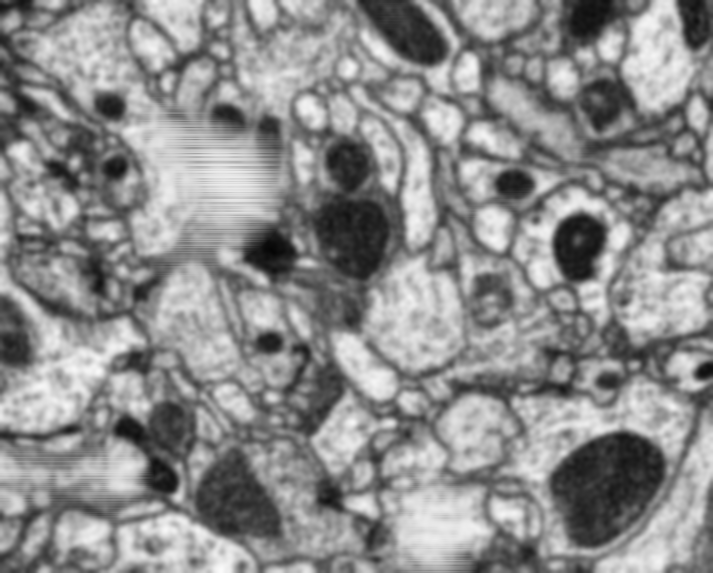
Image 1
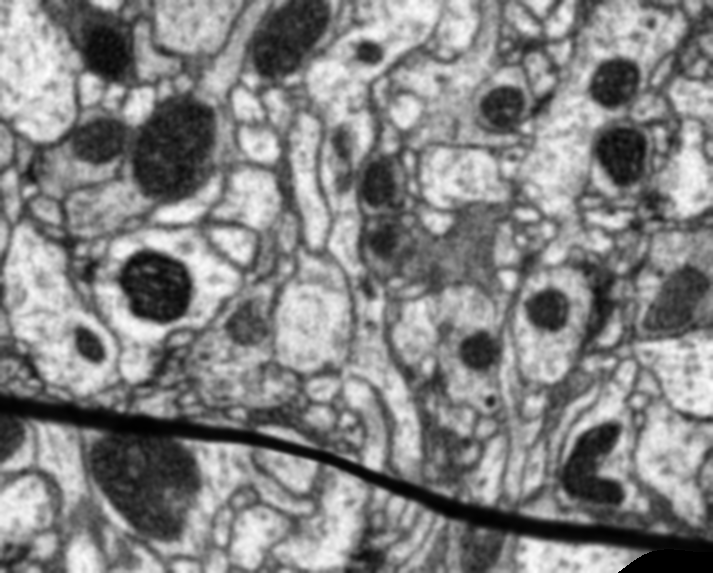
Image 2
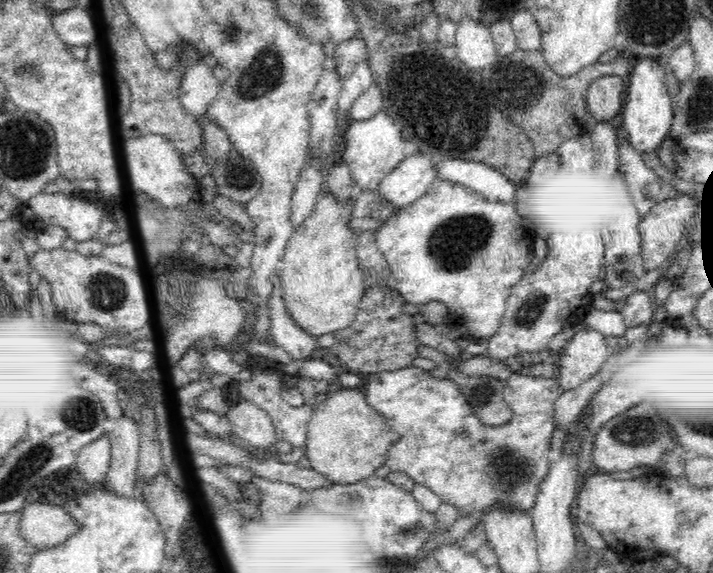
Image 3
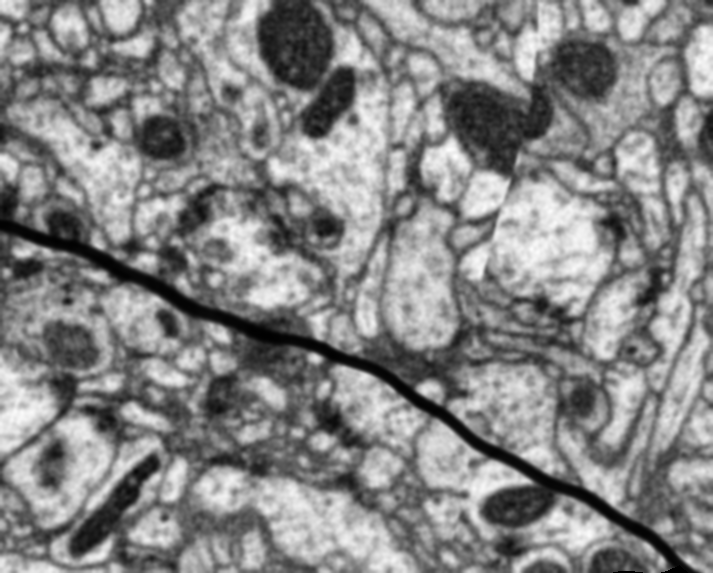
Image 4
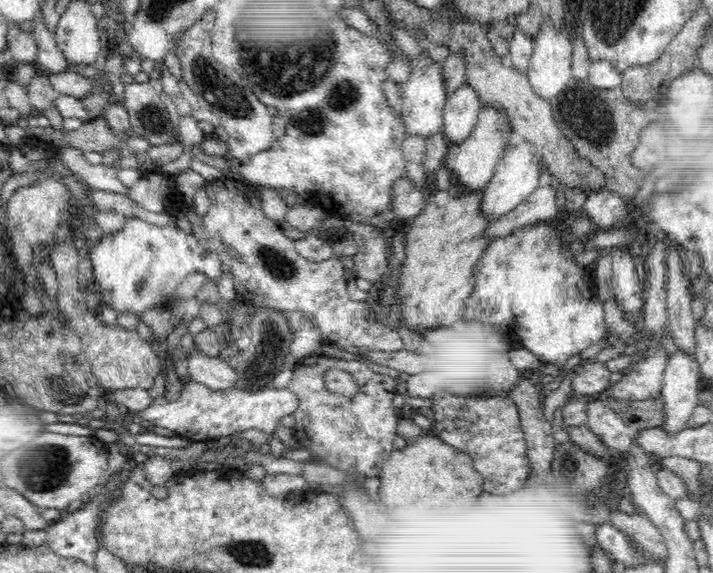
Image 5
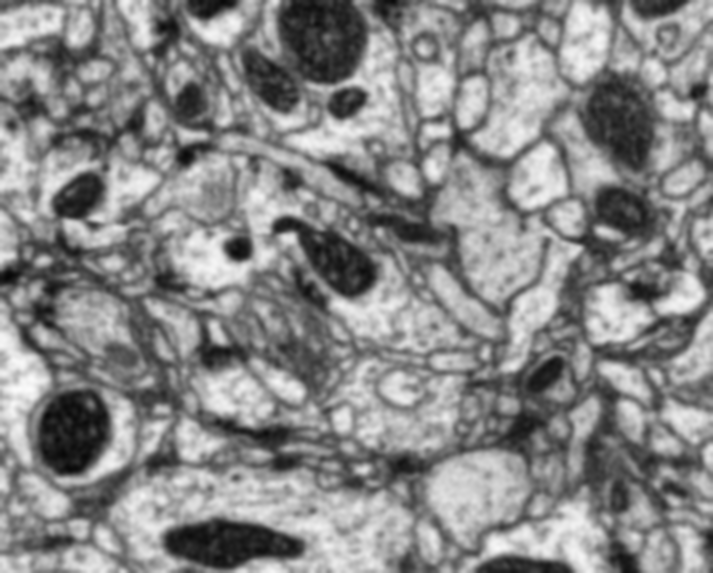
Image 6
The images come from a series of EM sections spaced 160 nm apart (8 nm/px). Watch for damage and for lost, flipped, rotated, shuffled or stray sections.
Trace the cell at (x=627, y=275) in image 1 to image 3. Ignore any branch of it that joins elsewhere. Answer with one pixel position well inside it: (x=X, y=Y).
(x=557, y=296)

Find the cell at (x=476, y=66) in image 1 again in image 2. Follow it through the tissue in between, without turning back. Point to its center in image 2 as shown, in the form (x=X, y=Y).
(x=246, y=108)

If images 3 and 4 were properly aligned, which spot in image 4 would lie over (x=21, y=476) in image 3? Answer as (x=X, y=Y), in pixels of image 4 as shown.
(x=97, y=524)

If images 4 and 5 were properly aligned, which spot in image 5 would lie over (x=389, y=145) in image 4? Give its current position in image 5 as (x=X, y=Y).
(x=400, y=149)

